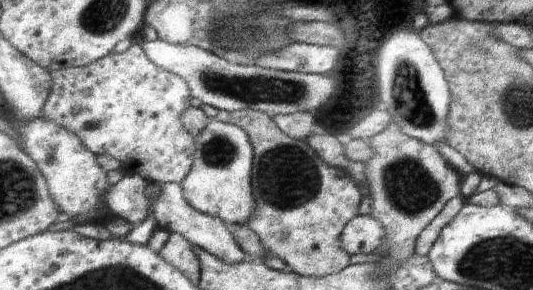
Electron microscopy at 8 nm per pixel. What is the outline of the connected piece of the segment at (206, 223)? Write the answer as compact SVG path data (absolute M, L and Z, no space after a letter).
M165 182L162 184L162 192L155 200L149 199L153 215L157 220L157 227L165 228L171 232L180 233L190 244L208 251L211 255L218 257L228 264L238 264L249 260L250 255L244 252L236 239L232 236L231 228L225 225L219 218L211 217L209 214L193 209L185 196L180 184Z

